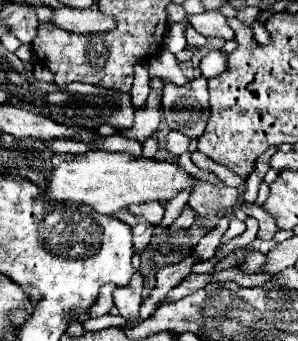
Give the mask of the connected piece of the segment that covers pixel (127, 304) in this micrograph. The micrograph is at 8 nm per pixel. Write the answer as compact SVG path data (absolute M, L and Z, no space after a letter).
M135 274L127 286L117 288L117 290L113 292L115 306L119 308L121 316L123 316L127 322L133 322L133 320L139 318L139 308L141 308L141 304L143 304L143 296L141 296L143 284L145 284L143 276L141 276L141 274Z

